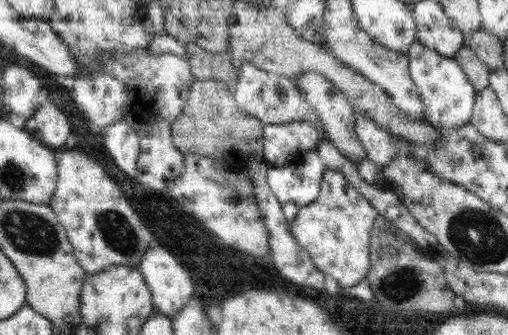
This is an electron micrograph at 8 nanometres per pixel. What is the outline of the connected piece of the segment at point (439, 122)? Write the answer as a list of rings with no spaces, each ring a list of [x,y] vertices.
[[[415,41],[407,52],[410,78],[423,102],[423,120],[435,128],[455,129],[472,124],[476,90],[453,57],[445,57]]]

